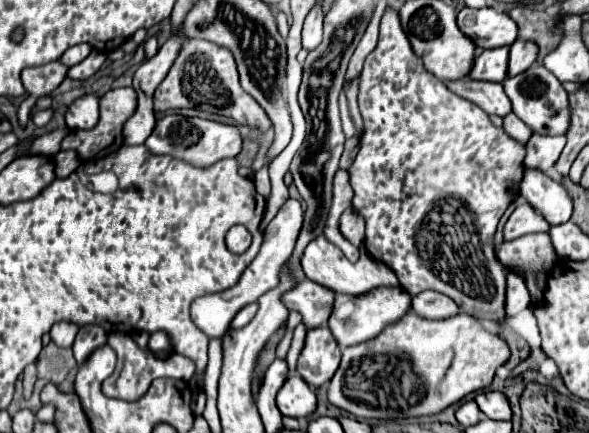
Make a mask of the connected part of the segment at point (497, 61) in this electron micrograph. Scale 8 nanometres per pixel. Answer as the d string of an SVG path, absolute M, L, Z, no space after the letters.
M508 47L480 51L474 61L470 77L480 81L502 83L508 77Z

